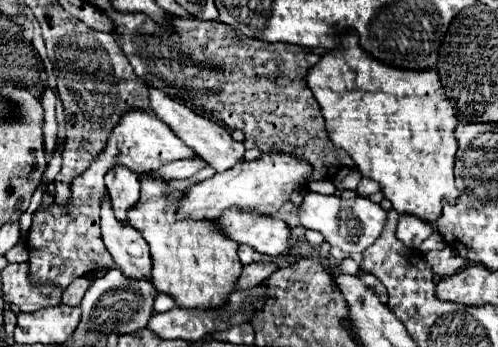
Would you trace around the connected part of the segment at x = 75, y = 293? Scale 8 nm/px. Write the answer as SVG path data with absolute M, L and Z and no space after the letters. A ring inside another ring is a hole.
M80 276L80 278L76 278L76 280L74 280L66 290L64 290L62 302L68 304L68 306L78 306L80 300L84 298L84 292L88 290L88 286L90 286L88 276Z

